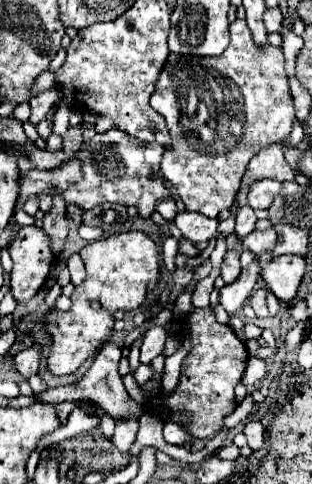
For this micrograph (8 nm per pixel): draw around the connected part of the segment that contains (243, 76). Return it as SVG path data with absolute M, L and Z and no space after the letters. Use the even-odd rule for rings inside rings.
M239 19L231 23L231 43L221 57L177 57L177 53L169 53L157 79L157 87L151 95L151 107L165 117L171 133L171 145L163 153L161 173L177 187L187 211L199 211L205 217L215 219L219 211L229 209L239 191L251 157L273 143L285 141L291 135L295 107L289 93L289 81L283 69L283 61L285 57L279 47L257 47L251 39L247 23Z

